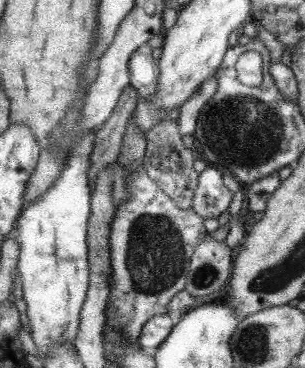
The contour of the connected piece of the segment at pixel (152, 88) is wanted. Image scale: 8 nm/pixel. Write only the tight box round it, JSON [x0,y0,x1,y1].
[129,44,158,99]

